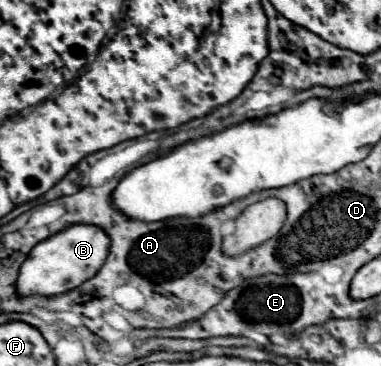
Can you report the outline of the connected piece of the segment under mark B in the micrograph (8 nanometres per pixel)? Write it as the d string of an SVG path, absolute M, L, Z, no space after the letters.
M69 226L69 230L61 230L61 234L53 234L45 242L39 242L21 264L17 278L17 296L59 296L69 292L71 288L81 286L89 278L93 278L103 266L109 254L109 238L105 238L103 230L97 226Z

